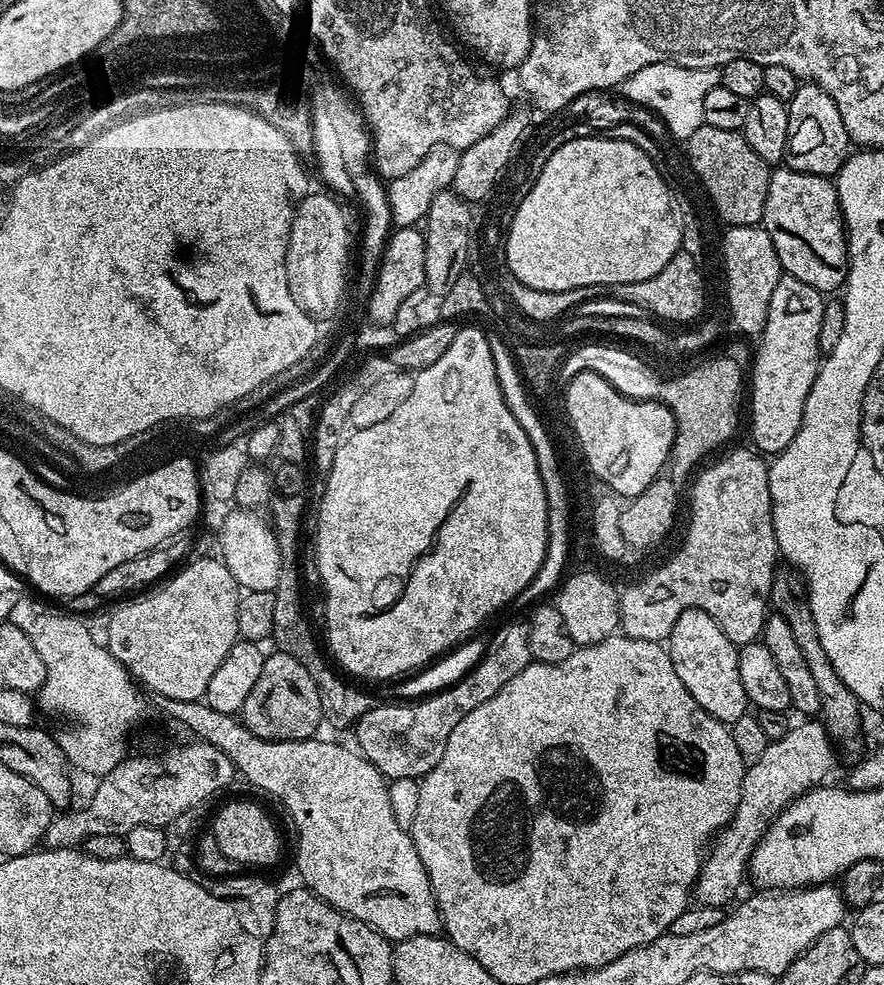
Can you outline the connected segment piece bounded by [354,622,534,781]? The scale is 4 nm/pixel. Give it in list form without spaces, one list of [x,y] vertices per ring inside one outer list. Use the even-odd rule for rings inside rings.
[[[527,623],[502,625],[493,634],[492,645],[491,642],[487,645],[481,659],[451,687],[415,702],[393,702],[381,708],[369,707],[368,712],[362,714],[354,725],[355,747],[389,781],[424,777],[434,770],[434,766],[438,766],[454,726],[458,726],[458,722],[462,722],[470,710],[482,706],[482,702],[490,702],[490,698],[494,698],[494,694],[498,694],[498,690],[502,690],[502,686],[506,686],[514,674],[522,674],[522,670],[533,663],[529,644]]]

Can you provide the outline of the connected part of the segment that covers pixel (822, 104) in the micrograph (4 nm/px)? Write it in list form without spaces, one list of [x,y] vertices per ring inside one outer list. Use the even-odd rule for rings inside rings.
[[[804,82],[797,85],[794,98],[788,103],[785,165],[795,172],[833,177],[850,154],[850,141],[838,108],[828,92],[818,85]]]

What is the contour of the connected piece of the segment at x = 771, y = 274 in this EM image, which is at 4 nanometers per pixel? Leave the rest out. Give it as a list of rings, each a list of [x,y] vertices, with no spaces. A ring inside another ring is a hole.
[[[741,226],[740,231],[731,231],[724,258],[724,280],[728,283],[728,316],[740,332],[752,338],[759,337],[766,326],[770,310],[770,298],[774,298],[774,286],[778,286],[782,269],[780,259],[770,242],[770,234],[762,226]]]

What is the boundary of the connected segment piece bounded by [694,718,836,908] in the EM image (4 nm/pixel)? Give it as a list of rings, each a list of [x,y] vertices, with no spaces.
[[[812,718],[805,719],[804,724],[789,727],[784,737],[773,740],[766,746],[762,758],[758,762],[747,765],[742,790],[740,791],[740,801],[736,807],[735,814],[732,815],[732,822],[726,828],[720,829],[711,845],[707,856],[712,859],[712,864],[700,865],[700,876],[694,885],[694,900],[697,905],[705,908],[724,908],[736,896],[736,891],[740,888],[740,883],[746,880],[746,865],[752,855],[756,843],[764,835],[764,831],[772,824],[772,819],[777,816],[786,807],[791,800],[797,800],[802,793],[810,788],[823,785],[828,776],[828,771],[832,768],[836,756],[832,753],[833,737],[829,735],[828,730],[823,723],[817,722]]]

